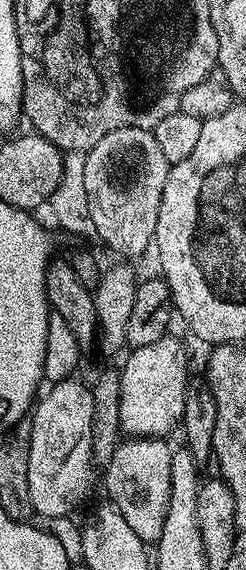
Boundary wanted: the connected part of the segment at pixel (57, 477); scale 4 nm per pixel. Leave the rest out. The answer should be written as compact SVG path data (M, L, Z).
M77 381L52 383L48 387L49 391L46 389L40 395L39 401L31 410L31 452L27 456L27 485L31 492L34 515L42 514L41 518L45 520L53 517L70 517L74 513L72 510L88 496L89 489L93 486L93 391L86 383L84 386Z

